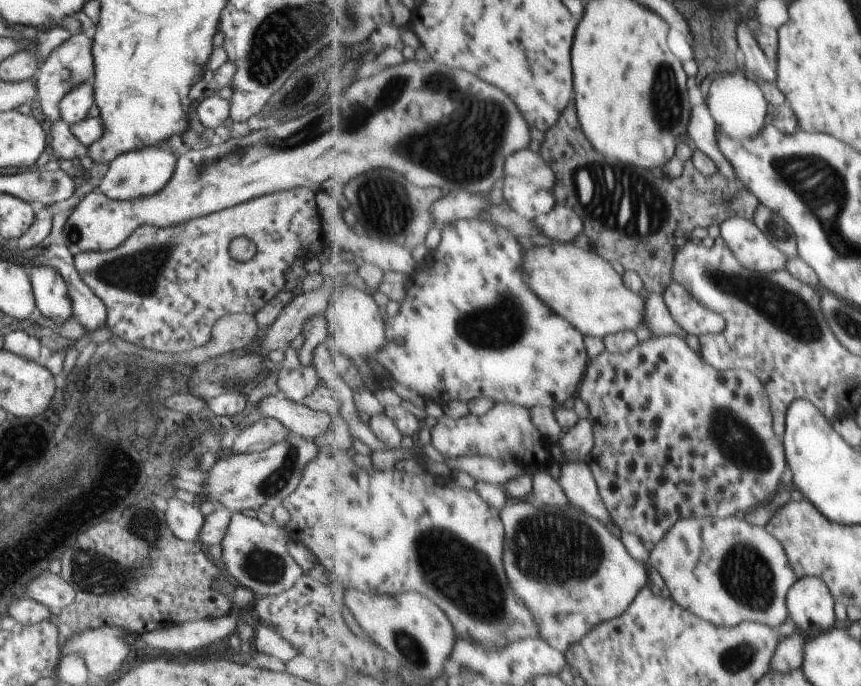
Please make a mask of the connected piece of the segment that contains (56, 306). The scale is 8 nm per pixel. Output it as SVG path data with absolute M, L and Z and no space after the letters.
M31 266L32 296L37 310L55 324L71 316L71 300L61 276L51 266Z

